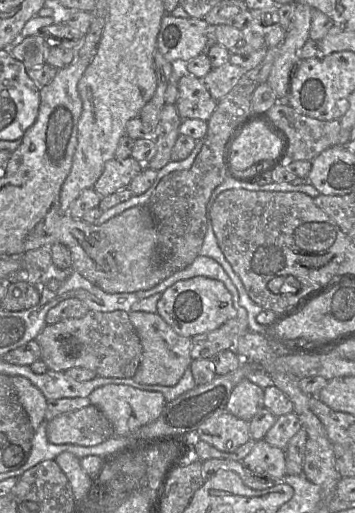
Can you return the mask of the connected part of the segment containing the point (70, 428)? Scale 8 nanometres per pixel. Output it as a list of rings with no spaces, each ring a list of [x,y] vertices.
[[[92,404],[52,418],[46,429],[53,444],[94,446],[115,435],[109,420]]]

